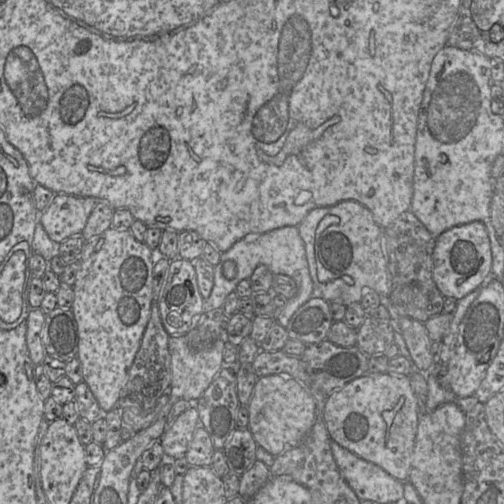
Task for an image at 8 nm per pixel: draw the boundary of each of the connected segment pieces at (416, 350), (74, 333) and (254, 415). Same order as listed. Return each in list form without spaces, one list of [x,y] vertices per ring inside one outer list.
[[[402,316],[398,322],[398,330],[406,342],[415,370],[428,370],[433,363],[432,340],[424,323]]]
[[[57,306],[45,315],[43,345],[46,355],[64,362],[77,357],[78,329],[72,309]]]
[[[291,376],[259,377],[247,407],[248,429],[256,443],[275,457],[298,446],[316,421],[316,403],[313,396]]]

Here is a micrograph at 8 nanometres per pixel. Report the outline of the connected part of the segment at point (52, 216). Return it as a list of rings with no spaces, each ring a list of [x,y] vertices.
[[[55,194],[49,206],[39,214],[39,223],[54,243],[61,243],[72,236],[81,236],[96,202],[92,197]]]

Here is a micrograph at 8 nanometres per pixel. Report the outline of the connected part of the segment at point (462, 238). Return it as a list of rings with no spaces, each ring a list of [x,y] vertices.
[[[480,221],[455,226],[435,239],[433,251],[433,280],[444,297],[462,299],[480,289],[490,278],[492,252],[486,226]]]

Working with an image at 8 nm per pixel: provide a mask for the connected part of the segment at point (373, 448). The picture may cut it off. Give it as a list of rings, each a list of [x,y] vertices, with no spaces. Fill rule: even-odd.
[[[388,372],[364,374],[348,382],[327,397],[323,410],[324,421],[333,441],[364,460],[380,466],[392,477],[402,482],[409,480],[420,416],[410,377],[395,376]]]

